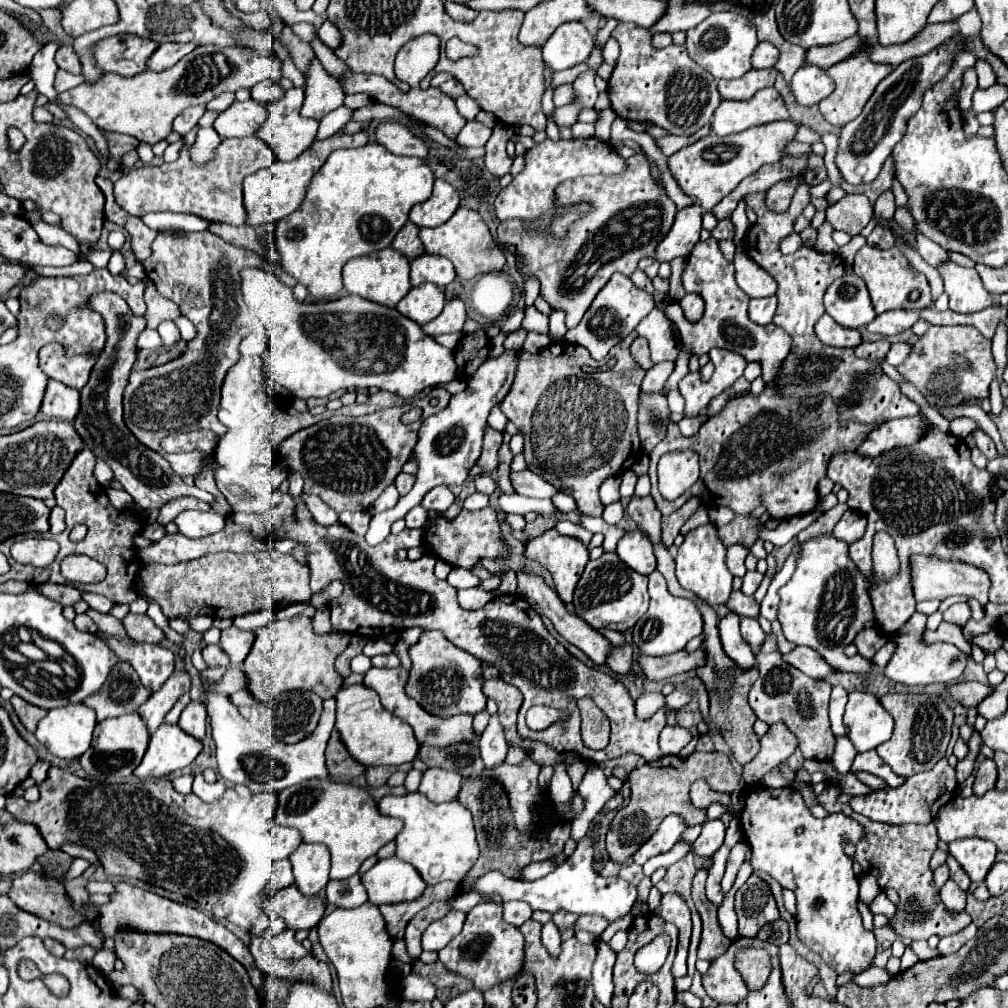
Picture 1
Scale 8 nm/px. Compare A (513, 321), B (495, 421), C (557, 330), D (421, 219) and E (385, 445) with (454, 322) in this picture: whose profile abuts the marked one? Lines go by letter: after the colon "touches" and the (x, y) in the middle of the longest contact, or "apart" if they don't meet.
A: apart
B: apart
C: apart
D: apart
E: apart

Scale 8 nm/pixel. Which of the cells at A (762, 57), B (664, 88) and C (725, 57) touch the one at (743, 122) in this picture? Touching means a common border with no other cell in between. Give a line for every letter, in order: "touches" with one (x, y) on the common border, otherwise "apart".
A: apart
B: touches (714, 113)
C: apart

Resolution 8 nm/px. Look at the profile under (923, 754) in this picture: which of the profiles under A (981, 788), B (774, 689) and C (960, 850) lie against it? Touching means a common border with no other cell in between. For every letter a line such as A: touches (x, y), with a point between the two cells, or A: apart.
A: apart
B: apart
C: apart

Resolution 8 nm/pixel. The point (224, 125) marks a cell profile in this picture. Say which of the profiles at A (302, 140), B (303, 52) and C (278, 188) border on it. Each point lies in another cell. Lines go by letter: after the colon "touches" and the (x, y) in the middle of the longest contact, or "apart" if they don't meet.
A: touches (262, 121)
B: apart
C: apart

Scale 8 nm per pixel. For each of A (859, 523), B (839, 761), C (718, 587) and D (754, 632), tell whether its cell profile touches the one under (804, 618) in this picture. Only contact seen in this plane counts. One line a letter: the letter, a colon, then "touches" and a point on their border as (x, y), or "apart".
A: touches (839, 539)
B: apart
C: apart
D: apart

